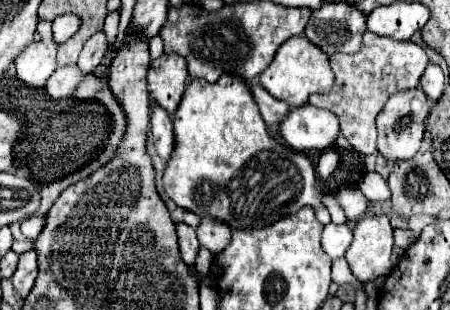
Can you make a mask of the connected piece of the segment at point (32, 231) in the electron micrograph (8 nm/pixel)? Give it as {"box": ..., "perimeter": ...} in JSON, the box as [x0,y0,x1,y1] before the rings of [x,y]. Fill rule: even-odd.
{"box":[22,216,44,242],"perimeter":[[[32,216],[32,218],[28,218],[28,220],[22,222],[22,234],[24,234],[28,240],[34,242],[36,236],[40,234],[42,226],[44,226],[44,218],[42,218],[42,216]]]}

